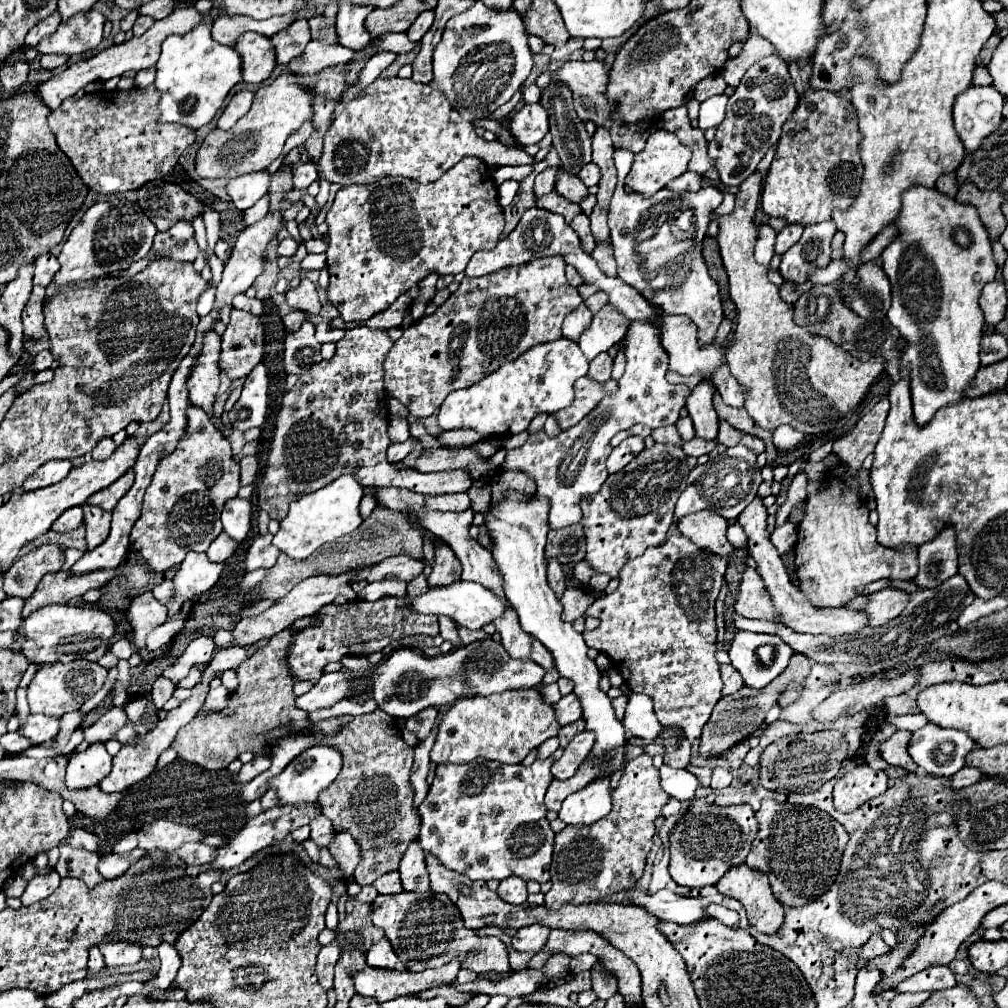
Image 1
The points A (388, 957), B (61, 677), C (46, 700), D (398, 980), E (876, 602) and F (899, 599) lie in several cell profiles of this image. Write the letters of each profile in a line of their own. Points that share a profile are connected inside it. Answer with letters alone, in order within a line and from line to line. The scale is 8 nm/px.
A
B C
D
E F

